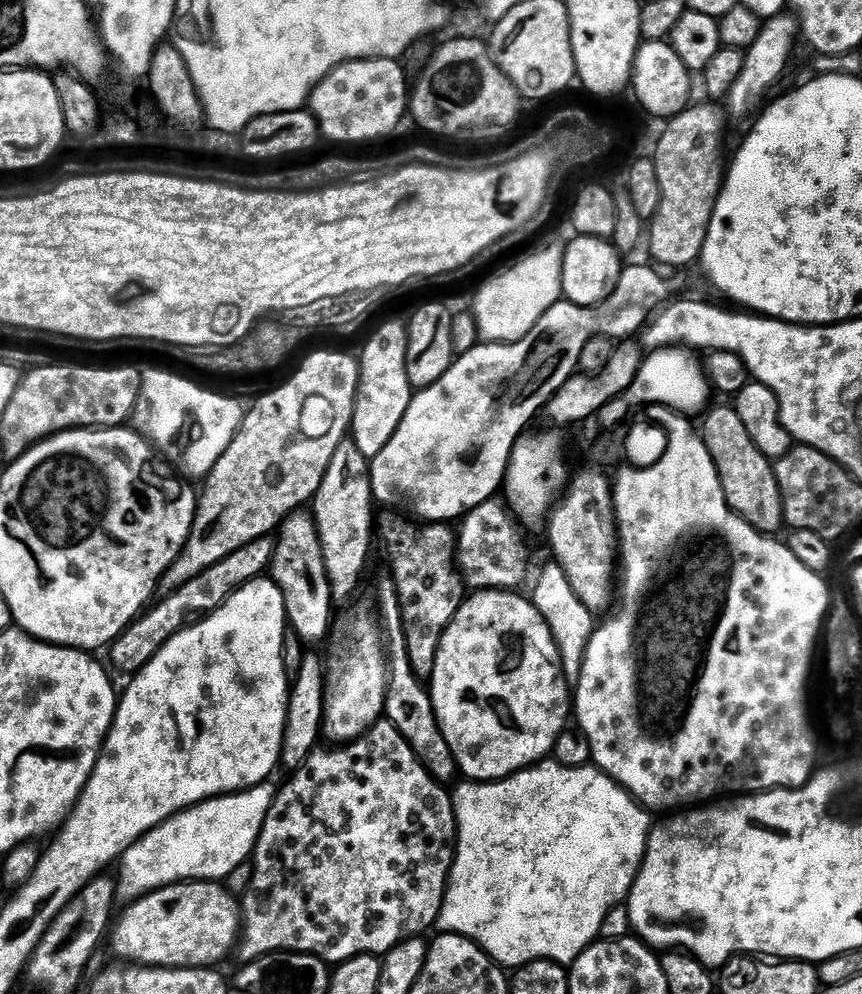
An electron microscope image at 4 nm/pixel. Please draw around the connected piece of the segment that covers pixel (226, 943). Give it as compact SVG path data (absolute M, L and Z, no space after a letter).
M193 880L191 882L181 882L179 884L171 884L165 888L159 888L157 892L150 892L147 896L141 896L140 899L131 901L127 905L128 908L124 913L119 913L118 919L115 921L114 927L110 932L110 940L112 936L112 952L116 956L121 956L132 966L147 966L149 968L212 968L216 963L227 954L228 951L235 949L238 944L238 937L242 931L242 912L238 907L238 900L231 896L224 889L225 885L220 882L209 882L207 880Z

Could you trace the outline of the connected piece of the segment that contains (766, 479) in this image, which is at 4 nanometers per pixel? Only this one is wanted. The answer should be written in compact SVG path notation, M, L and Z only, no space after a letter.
M735 407L712 408L702 427L704 445L710 450L710 458L718 470L722 490L728 505L750 526L765 534L776 534L784 524L784 507L780 497L780 487L776 481L773 461L768 460L754 446L742 418L738 418Z

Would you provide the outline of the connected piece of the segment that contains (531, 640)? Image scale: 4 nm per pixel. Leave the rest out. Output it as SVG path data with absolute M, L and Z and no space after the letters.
M476 590L471 595L469 600L467 597L461 603L450 626L446 626L442 634L442 642L438 646L430 681L430 695L436 721L454 754L459 775L472 782L505 780L507 776L521 772L523 768L530 768L533 764L541 763L555 749L558 734L565 731L567 724L564 723L570 720L570 686L561 671L560 653L557 651L555 638L531 599L523 600L522 597L516 596L520 594L512 590Z

